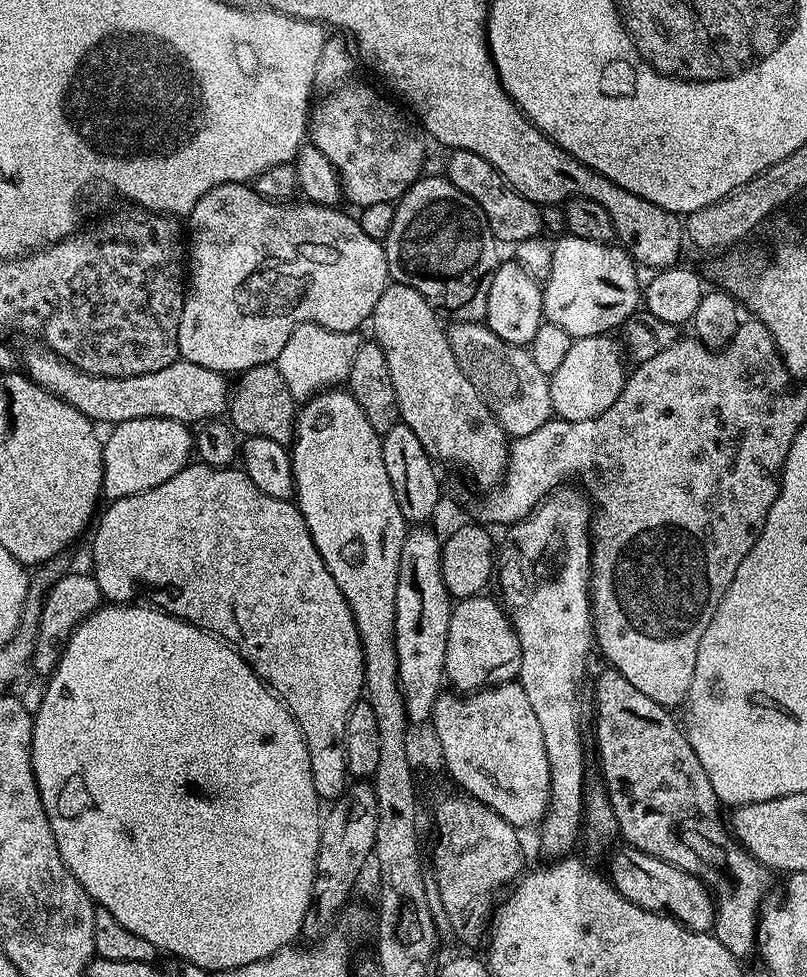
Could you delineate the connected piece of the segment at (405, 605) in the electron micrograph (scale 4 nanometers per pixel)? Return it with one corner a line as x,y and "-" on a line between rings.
412,526
409,527
408,536
402,546
402,558
400,559
400,569
398,570
398,590
396,591
396,653
398,654
398,678
400,679
400,689
404,695
404,706
409,721
413,725
431,721
432,707
437,698
442,695
442,687
446,677
444,674
444,663
446,662
446,634
450,630
450,614
452,613
453,597
449,596
446,590
446,582
442,582
442,566
440,565
440,549
442,547
441,537
436,537
436,532
430,526

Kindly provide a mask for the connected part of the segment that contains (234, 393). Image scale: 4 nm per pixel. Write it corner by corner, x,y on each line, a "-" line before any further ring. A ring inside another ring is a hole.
270,363
254,366
235,377
230,388
226,416
241,437
270,438
274,442
288,446
296,436
297,411
298,402
290,394
286,378
282,378
275,363

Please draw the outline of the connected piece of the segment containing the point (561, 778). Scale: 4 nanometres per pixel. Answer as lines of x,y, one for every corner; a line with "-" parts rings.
561,486
548,493
535,510
525,518
519,520
517,524
511,525
504,536
504,541
499,541
498,555
494,560
494,580
500,583
500,596
502,607
508,613
509,620
512,621
514,630
518,634
520,643
520,675
518,683
522,690
526,690
526,699
530,701
530,706
534,710
534,715
538,717
538,727
542,730
542,742
546,742
546,758
550,762
550,788
552,798
548,802
548,813
538,825
540,831
540,848
545,852
545,857
559,858
567,856
573,851
572,848
582,836
582,825
584,823
584,789
586,787
586,775
584,776
584,744
580,738
580,712
576,709
576,687
580,684
580,675
584,672
584,667
588,664
588,655
594,652
594,633
592,630
592,597
590,595
590,577
592,575
592,545
590,543
590,508
587,503
583,504
574,493
571,487

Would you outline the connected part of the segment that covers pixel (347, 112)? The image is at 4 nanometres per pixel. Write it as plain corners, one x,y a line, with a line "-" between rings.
345,82
334,91
321,95
320,101
315,101
307,135
311,144
318,146
318,150
330,158
340,176
345,201
356,204
357,209
374,206
374,202
391,204
405,196
410,185
425,171
426,136
370,85
352,83

